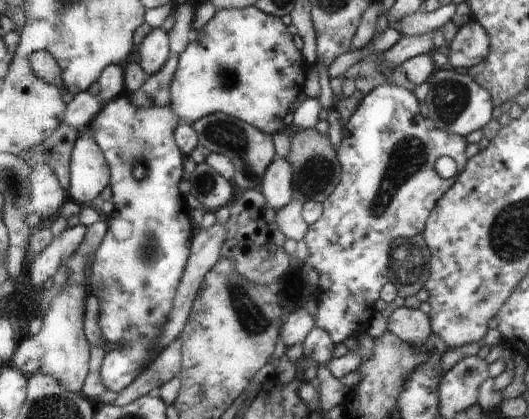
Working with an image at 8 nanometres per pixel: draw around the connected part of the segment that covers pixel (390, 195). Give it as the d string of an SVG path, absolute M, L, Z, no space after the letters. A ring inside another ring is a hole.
M384 84L376 86L369 94L363 97L363 100L358 104L356 111L349 118L342 138L342 144L337 151L337 158L341 166L340 182L334 188L334 191L322 202L322 216L315 224L309 225L306 235L304 236L304 243L308 246L310 253L306 258L306 267L312 268L320 275L320 296L318 296L318 310L316 310L315 326L325 329L333 340L334 346L338 344L346 344L346 340L350 337L360 338L368 332L374 312L378 312L378 300L381 298L381 289L385 287L388 280L388 262L390 262L390 246L398 236L414 236L414 234L421 234L424 231L424 224L426 218L430 216L430 212L434 210L436 202L446 194L446 190L456 182L456 178L466 169L466 149L468 141L466 136L458 136L454 132L446 132L444 128L439 128L429 117L427 117L426 108L422 100L418 100L418 92L410 91L410 88L403 88L396 85ZM442 156L448 156L456 163L456 175L448 180L440 178L438 172L435 170L435 162Z

